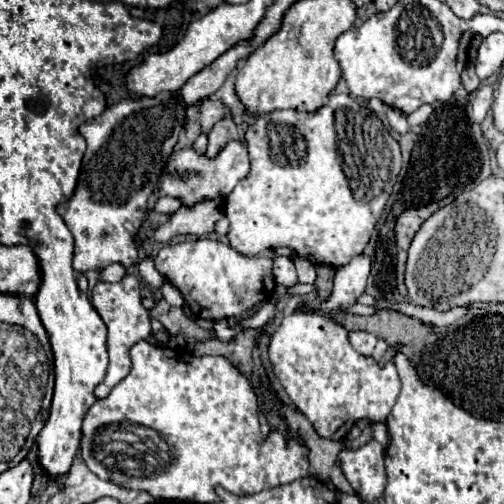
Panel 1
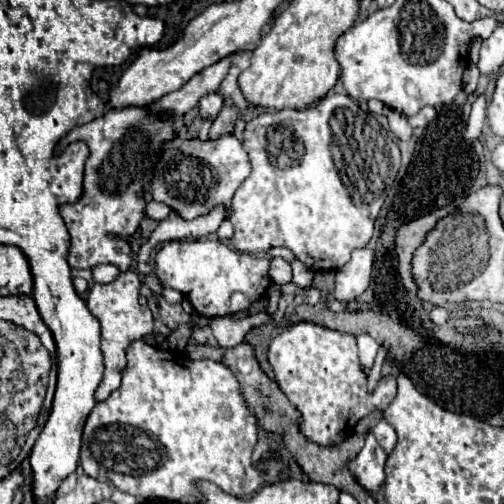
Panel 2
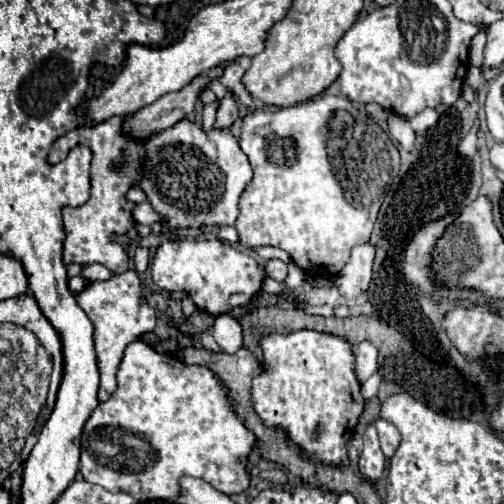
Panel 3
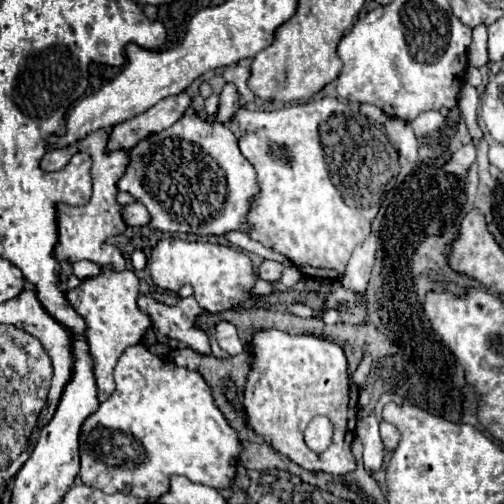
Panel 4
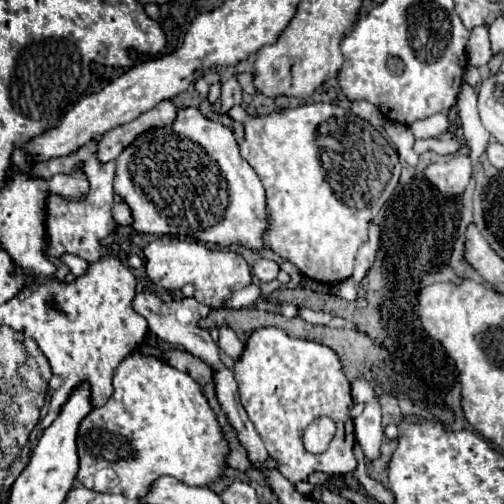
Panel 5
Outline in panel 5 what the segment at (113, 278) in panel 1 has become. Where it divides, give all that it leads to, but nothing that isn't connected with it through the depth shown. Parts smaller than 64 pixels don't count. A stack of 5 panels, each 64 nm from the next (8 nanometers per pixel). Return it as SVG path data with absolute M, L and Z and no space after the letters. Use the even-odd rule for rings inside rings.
M62 254L60 260L62 260L70 270L72 270L74 276L84 274L86 268L88 268L88 262L86 262L86 260L82 260L82 258L78 258L78 256L72 256L72 254Z

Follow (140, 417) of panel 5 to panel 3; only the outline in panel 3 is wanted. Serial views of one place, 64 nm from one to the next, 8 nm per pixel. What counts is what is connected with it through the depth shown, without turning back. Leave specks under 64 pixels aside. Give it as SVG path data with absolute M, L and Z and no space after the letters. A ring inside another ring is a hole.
M136 340L132 344L126 346L124 350L124 358L120 360L120 366L118 366L118 372L116 372L116 380L118 380L118 388L116 392L106 400L106 402L100 402L98 408L92 412L92 416L88 418L88 422L84 424L84 430L82 430L82 456L80 456L80 474L86 482L90 484L98 484L102 488L106 488L108 492L126 492L138 500L170 500L170 498L176 498L180 488L178 488L178 480L182 476L194 476L194 478L202 478L206 480L208 484L212 484L216 490L224 492L224 494L238 494L242 490L248 488L250 480L248 480L248 474L246 474L246 460L248 460L248 454L252 452L252 446L254 446L254 434L250 430L244 428L244 424L236 418L236 414L232 412L230 408L230 402L224 394L224 388L220 386L220 382L214 378L214 374L208 370L208 368L202 368L202 366L186 366L182 364L176 356L164 356L164 354L158 354L156 350L152 350L148 344ZM112 428L122 428L122 430L128 430L132 434L138 434L140 436L140 442L112 442ZM142 448L148 448L148 456L150 456L150 450L152 450L152 458L150 462L144 458L144 452Z

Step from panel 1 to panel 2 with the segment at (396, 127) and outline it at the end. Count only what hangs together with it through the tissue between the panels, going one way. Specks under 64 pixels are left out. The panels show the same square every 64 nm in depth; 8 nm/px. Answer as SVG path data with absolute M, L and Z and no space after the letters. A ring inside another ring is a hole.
M390 110L388 112L388 126L392 130L392 134L402 140L402 142L408 142L412 138L412 128L408 124L408 118L396 110Z

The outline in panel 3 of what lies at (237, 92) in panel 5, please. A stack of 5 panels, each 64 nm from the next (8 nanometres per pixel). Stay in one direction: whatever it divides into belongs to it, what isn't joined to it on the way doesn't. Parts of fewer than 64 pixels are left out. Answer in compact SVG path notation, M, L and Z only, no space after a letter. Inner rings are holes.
M226 92L226 96L220 100L218 114L216 114L216 128L228 128L238 118L238 102L232 92Z

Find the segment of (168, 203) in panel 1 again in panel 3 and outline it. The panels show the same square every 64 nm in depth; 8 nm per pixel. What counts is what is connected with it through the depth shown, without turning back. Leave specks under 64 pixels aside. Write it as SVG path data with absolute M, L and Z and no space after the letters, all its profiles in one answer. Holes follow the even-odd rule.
M142 202L142 204L136 204L136 206L134 206L134 210L132 210L132 220L134 220L136 224L146 224L146 226L150 226L150 224L154 224L154 222L160 220L160 214L156 214L148 202Z

